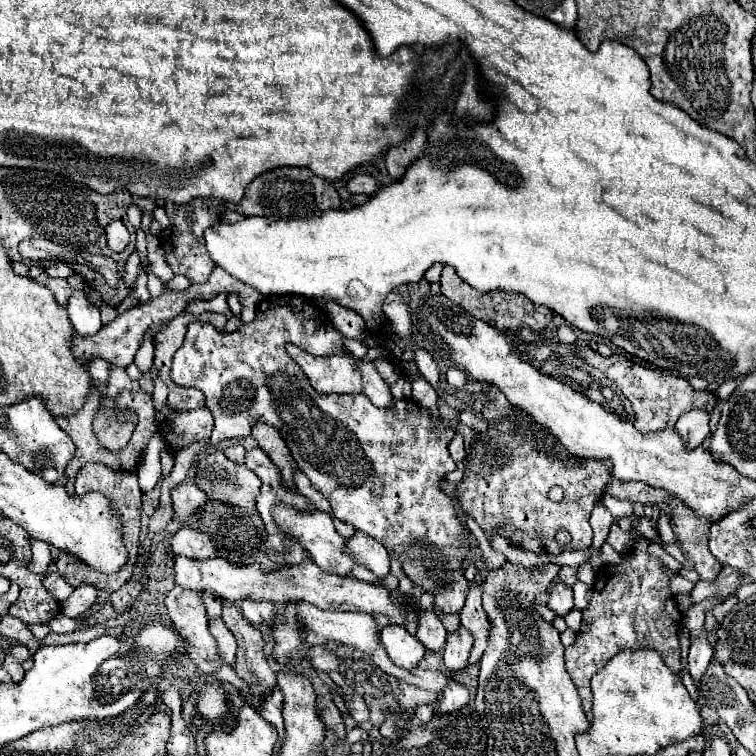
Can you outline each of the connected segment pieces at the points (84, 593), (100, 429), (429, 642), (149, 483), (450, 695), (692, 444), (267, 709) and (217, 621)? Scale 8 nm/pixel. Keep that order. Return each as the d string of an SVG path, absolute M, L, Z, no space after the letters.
M82 584L72 592L70 598L60 602L60 612L68 618L78 618L86 614L94 602L96 602L96 588Z
M98 410L94 416L94 422L92 422L92 428L104 450L118 452L118 450L126 448L130 436L132 436L134 416L128 416L128 422L118 422L114 412Z
M428 610L422 612L420 622L418 622L418 630L416 630L416 638L430 650L430 652L440 652L446 644L446 628L440 622L438 614Z
M156 432L156 436L150 440L150 444L146 448L142 464L138 466L138 478L140 478L142 492L152 490L158 484L160 476L162 476L162 470L160 470L160 450L164 446L166 446L166 442L162 440L162 434Z
M450 680L444 688L444 698L440 700L440 714L444 712L452 712L452 710L460 710L470 702L468 696L468 688L456 680Z
M702 410L684 412L678 418L678 422L676 422L674 428L680 434L680 438L684 440L684 444L686 444L688 450L694 450L696 446L700 446L706 440L706 436L710 434L708 420L710 420L710 414L702 412Z
M280 688L270 692L270 698L266 698L266 704L258 712L262 714L264 720L268 720L272 726L276 726L280 742L282 742L286 736L286 730L284 730L284 720L282 720L282 692L280 692Z
M208 618L208 628L210 628L212 636L218 642L220 658L226 664L234 664L236 662L236 650L238 650L238 644L236 644L234 634L226 628L226 624L222 622L222 618Z

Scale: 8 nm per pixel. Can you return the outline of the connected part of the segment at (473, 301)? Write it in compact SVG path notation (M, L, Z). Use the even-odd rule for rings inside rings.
M444 266L442 270L442 278L440 278L440 292L450 298L454 304L462 306L468 314L488 322L490 326L494 326L500 332L520 332L522 328L530 328L532 332L542 332L550 322L552 322L552 312L550 308L542 308L536 304L530 304L526 300L526 296L518 296L518 294L506 294L506 292L490 292L490 294L480 294L478 290L470 288L462 278L458 278L458 274L454 272L454 268Z

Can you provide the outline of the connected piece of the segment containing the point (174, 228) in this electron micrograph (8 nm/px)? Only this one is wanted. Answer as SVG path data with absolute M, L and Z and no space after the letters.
M194 198L188 204L170 204L166 202L166 214L170 218L170 226L160 232L160 246L164 250L164 258L168 266L172 268L174 274L186 276L190 282L206 282L210 272L214 270L214 262L210 260L206 246L204 246L204 230L210 228L220 220L220 215L216 212L214 204L210 198Z

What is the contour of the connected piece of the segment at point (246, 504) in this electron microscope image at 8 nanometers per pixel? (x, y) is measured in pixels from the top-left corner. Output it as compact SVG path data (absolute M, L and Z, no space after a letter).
M220 450L214 452L204 452L196 458L196 478L194 484L208 494L208 498L220 502L220 504L230 504L238 506L244 512L254 512L256 510L256 496L262 486L260 478L246 468L246 464L234 464L230 462Z

